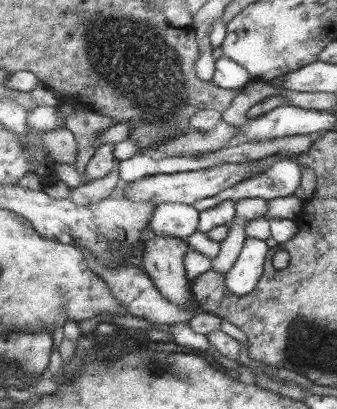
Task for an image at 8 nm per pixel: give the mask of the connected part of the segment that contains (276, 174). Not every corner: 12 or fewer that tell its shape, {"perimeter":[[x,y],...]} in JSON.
{"perimeter":[[276,160],[257,177],[246,179],[193,204],[199,212],[224,201],[268,201],[294,195],[301,167]]}

